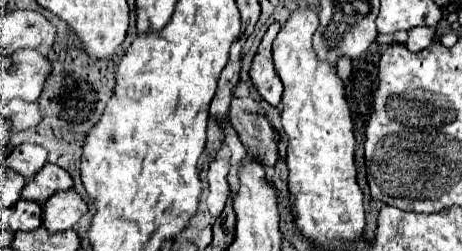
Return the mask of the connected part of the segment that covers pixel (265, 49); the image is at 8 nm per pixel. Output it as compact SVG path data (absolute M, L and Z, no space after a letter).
M273 23L269 25L267 33L263 35L263 41L253 57L253 65L251 65L251 83L253 87L259 91L259 95L273 107L279 105L281 101L281 93L283 93L283 83L279 79L279 75L275 73L273 67L273 59L271 59L271 47L273 47L273 39L277 37L281 25Z

